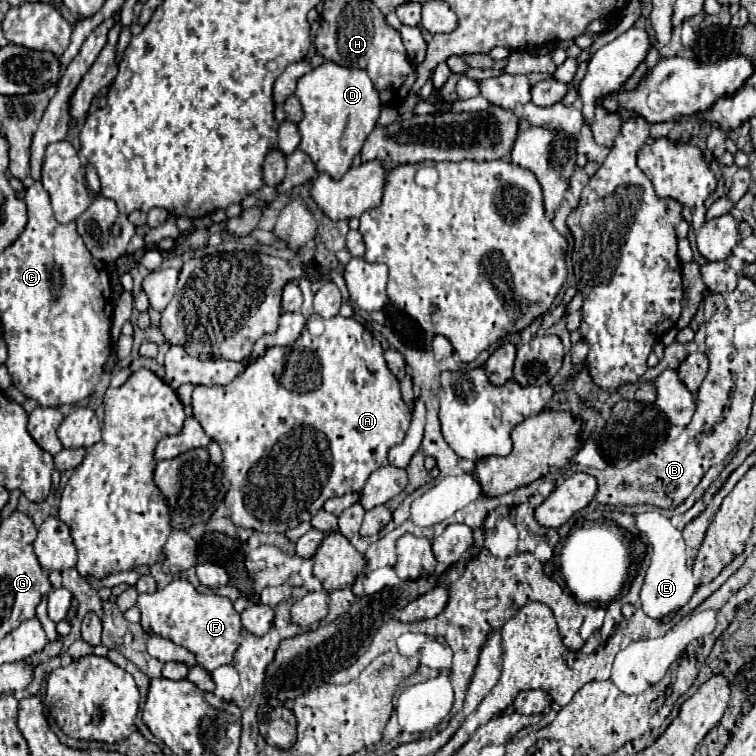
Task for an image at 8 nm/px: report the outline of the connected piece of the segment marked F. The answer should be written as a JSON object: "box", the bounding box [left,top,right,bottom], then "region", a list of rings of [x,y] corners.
{"box":[136,579,242,671],"region":[[[174,579],[152,595],[138,595],[136,607],[142,611],[140,625],[146,635],[158,635],[188,649],[206,671],[232,663],[234,651],[242,641],[240,615],[234,611],[232,601],[216,593],[198,593],[186,579]]]}

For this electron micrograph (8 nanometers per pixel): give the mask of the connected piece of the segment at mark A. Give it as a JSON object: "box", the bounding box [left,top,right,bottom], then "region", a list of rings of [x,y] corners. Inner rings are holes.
{"box":[192,313,412,533],"region":[[[318,313],[308,317],[302,335],[292,345],[268,347],[266,353],[262,357],[258,357],[252,365],[248,365],[246,371],[240,373],[230,385],[222,385],[222,387],[218,387],[218,385],[216,387],[198,385],[198,387],[194,387],[192,409],[194,409],[194,417],[200,421],[206,435],[212,437],[224,453],[224,463],[222,463],[224,465],[224,477],[230,481],[230,489],[224,497],[224,501],[230,509],[228,517],[238,527],[254,529],[254,531],[262,531],[262,533],[284,533],[286,529],[296,527],[302,521],[312,519],[318,513],[318,509],[322,509],[326,499],[338,497],[338,495],[344,495],[344,493],[362,491],[362,487],[364,487],[366,479],[370,477],[370,473],[374,469],[380,469],[380,467],[388,465],[388,449],[402,443],[402,439],[404,439],[404,435],[410,427],[410,419],[412,419],[410,407],[400,397],[400,383],[390,373],[390,369],[384,361],[384,349],[370,335],[370,331],[364,325],[360,325],[358,321],[354,321],[352,317],[346,319],[342,315],[336,315],[336,317],[330,317],[330,319],[324,319]],[[308,461],[312,463],[314,471],[308,471]]]}

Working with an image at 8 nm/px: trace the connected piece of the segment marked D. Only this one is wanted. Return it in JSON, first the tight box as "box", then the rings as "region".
{"box":[296,61,382,179],"region":[[[324,61],[320,67],[300,77],[296,97],[304,109],[304,119],[298,123],[302,137],[300,149],[310,155],[318,171],[328,173],[334,179],[342,177],[350,169],[354,155],[360,153],[364,139],[374,129],[382,111],[380,93],[368,71],[348,69],[334,61]]]}

